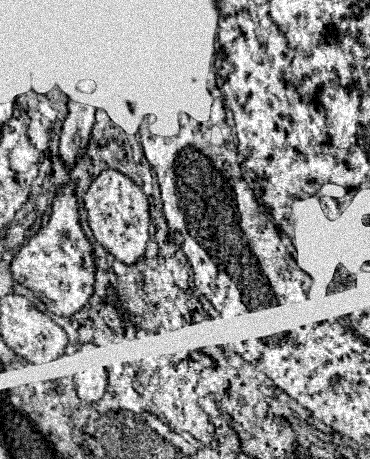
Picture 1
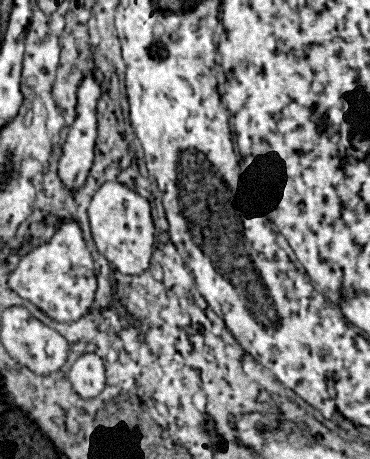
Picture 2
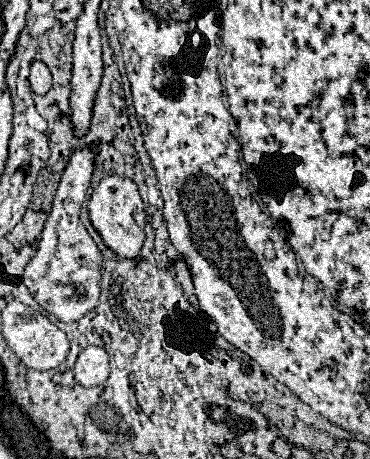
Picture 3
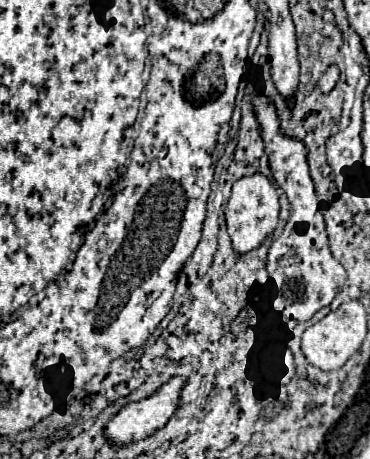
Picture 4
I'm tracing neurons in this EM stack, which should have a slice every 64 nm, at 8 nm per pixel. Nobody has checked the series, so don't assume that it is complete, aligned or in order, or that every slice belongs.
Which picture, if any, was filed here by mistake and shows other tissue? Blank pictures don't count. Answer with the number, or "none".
none

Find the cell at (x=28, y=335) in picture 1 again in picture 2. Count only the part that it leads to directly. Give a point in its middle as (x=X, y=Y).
(x=35, y=346)

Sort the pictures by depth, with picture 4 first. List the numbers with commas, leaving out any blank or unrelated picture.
4, 3, 1, 2

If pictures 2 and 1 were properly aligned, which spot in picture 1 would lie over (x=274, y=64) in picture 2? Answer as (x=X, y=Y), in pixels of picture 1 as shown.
(x=270, y=48)

